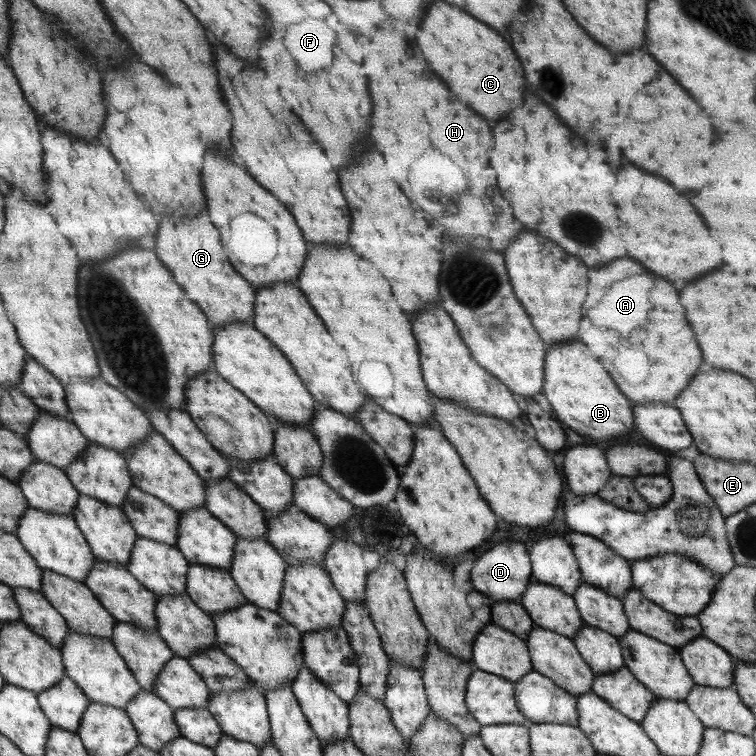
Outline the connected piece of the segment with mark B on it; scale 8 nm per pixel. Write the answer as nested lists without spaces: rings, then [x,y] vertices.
[[[579,340],[547,347],[542,395],[550,403],[557,421],[563,422],[577,434],[591,438],[594,443],[625,440],[633,430],[634,416],[627,398],[615,390],[609,374]]]

